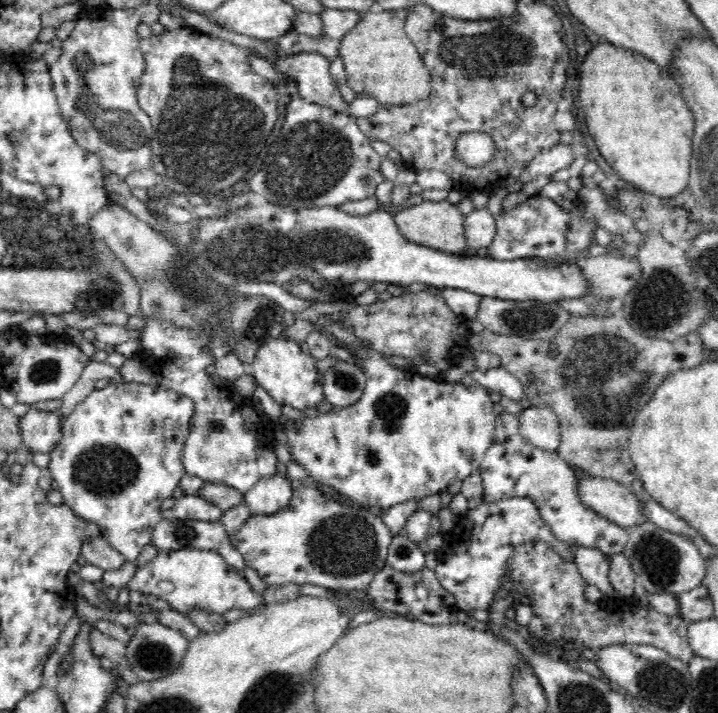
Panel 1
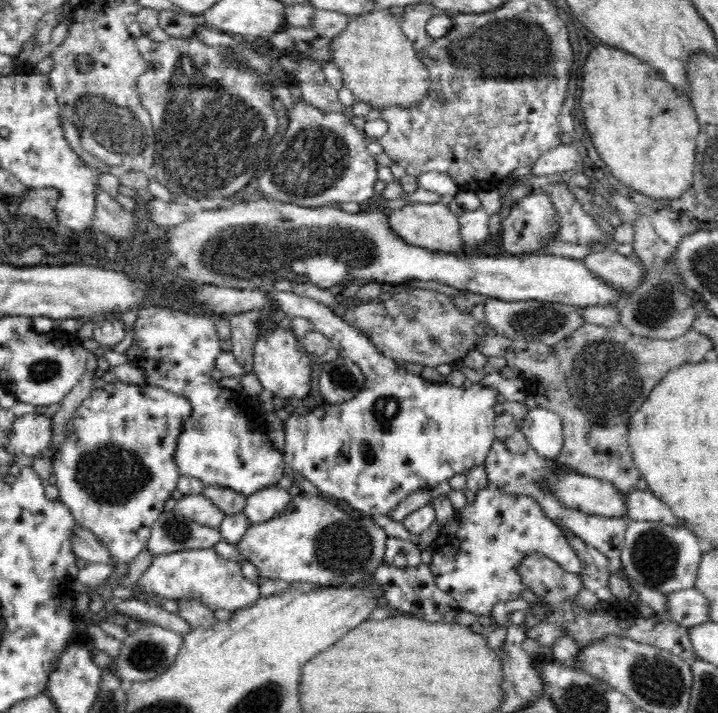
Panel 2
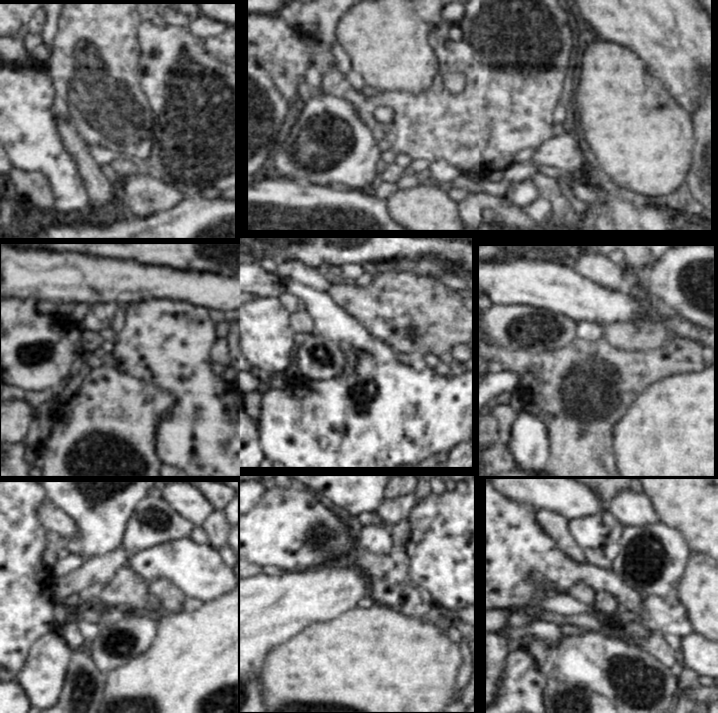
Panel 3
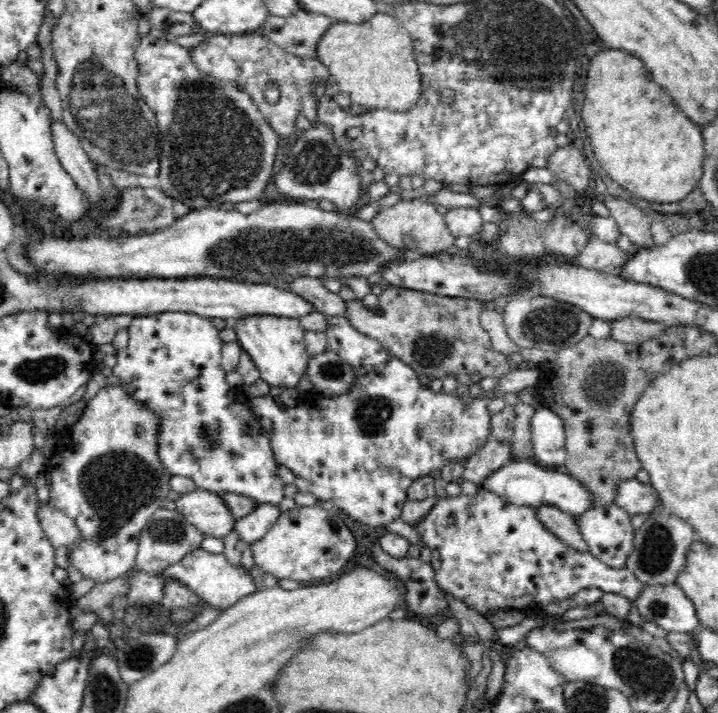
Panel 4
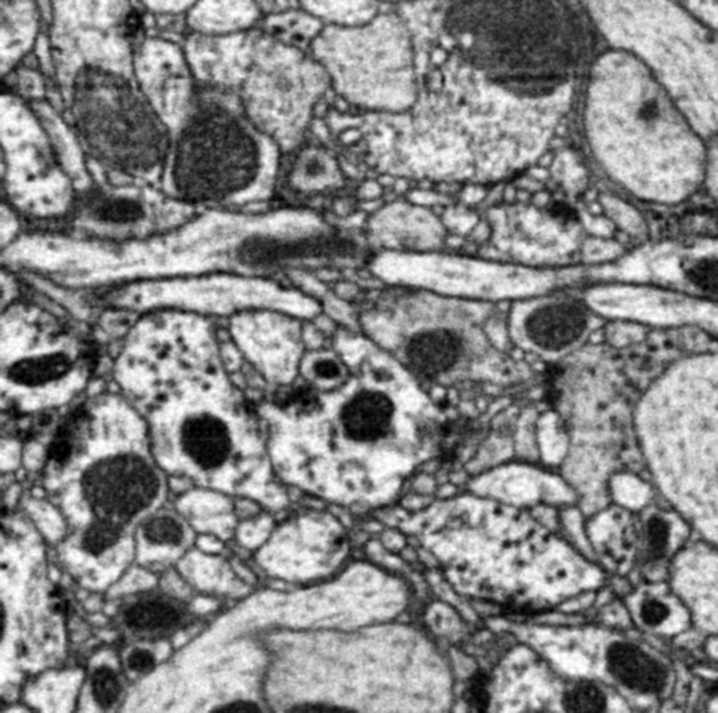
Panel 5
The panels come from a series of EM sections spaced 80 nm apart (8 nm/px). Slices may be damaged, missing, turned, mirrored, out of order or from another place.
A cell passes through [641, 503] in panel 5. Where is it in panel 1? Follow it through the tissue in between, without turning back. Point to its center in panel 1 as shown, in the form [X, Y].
[656, 514]

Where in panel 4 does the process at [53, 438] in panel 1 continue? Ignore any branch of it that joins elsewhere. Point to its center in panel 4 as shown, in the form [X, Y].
[9, 448]

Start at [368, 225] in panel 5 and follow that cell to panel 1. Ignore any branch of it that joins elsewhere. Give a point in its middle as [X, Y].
[440, 225]

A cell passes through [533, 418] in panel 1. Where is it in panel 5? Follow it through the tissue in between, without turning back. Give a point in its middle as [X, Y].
[553, 439]

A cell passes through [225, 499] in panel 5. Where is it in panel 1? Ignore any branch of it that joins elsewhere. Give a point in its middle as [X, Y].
[190, 507]

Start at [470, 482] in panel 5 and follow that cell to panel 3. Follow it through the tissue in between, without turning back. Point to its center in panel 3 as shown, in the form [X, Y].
[544, 490]

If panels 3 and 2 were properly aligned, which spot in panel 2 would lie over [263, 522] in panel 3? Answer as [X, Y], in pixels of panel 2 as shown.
[284, 536]

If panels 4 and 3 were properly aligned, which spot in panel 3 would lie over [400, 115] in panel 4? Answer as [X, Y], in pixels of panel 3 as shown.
[410, 99]

